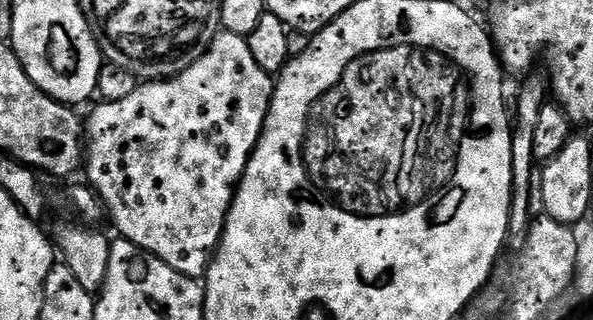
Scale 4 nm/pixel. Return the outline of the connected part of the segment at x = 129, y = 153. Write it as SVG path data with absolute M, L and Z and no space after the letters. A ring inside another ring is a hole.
M221 31L216 34L216 38L210 43L208 50L177 77L169 77L167 81L149 81L137 84L134 95L126 95L126 99L100 103L100 106L89 117L86 117L86 169L88 165L89 181L87 184L92 192L100 198L105 214L109 218L112 216L112 225L120 232L117 234L123 240L134 243L139 249L153 253L155 257L162 259L162 263L174 267L174 271L193 279L203 278L208 271L208 262L212 260L212 254L220 247L220 236L224 233L226 215L232 206L233 192L240 184L250 155L264 130L268 108L272 102L273 88L273 74L262 71L262 67L258 67L254 55L250 55L247 40L233 33Z

